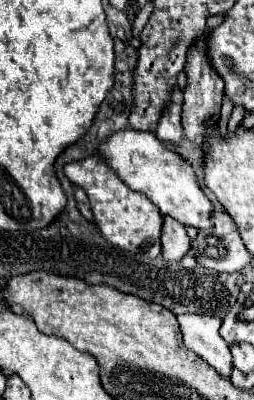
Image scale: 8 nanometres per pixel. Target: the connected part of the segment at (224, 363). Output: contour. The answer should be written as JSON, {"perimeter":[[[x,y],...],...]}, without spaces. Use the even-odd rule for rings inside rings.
{"perimeter":[[[179,315],[185,347],[205,359],[219,375],[231,375],[231,351],[225,339],[219,335],[221,319],[217,315]]]}

